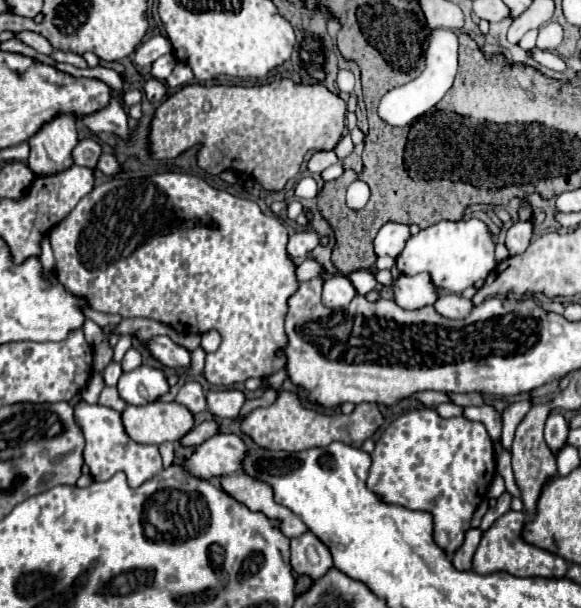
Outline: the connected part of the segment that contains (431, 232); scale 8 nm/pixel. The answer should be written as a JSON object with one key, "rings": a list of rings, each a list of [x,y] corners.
{"rings":[[[479,218],[471,220],[441,220],[437,224],[431,224],[423,230],[419,230],[417,236],[411,236],[403,248],[403,252],[397,256],[397,268],[399,272],[407,276],[415,276],[419,272],[429,272],[435,286],[443,288],[445,292],[461,294],[465,288],[473,286],[477,280],[485,280],[487,274],[497,266],[495,262],[495,242],[489,226],[481,222]]]}

